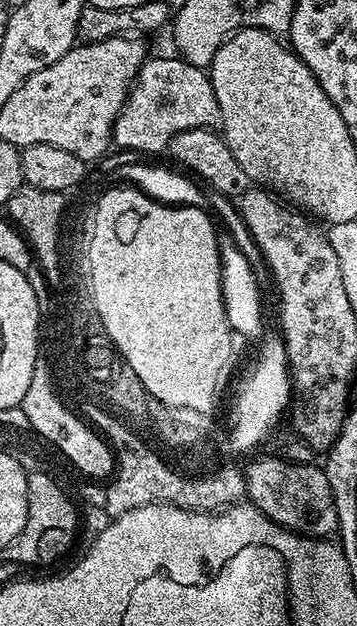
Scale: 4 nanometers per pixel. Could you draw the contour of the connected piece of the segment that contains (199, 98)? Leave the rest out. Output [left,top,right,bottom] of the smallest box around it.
[113,57,221,155]

